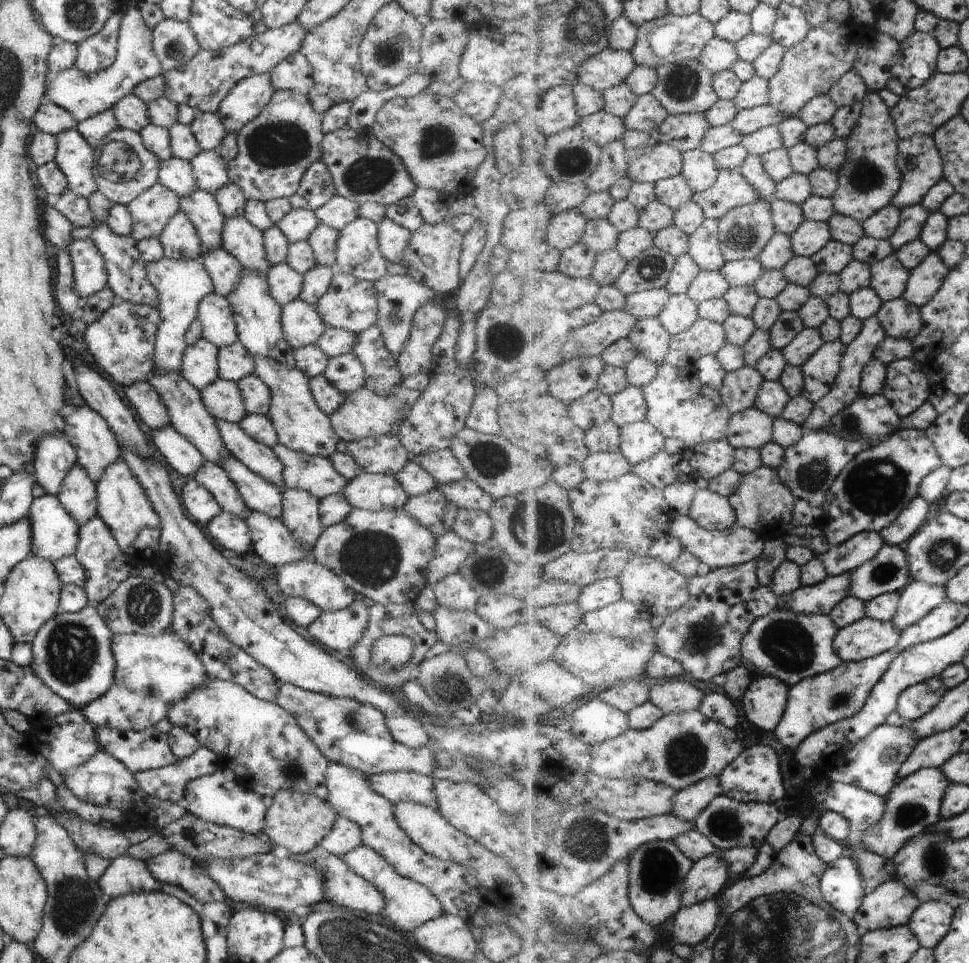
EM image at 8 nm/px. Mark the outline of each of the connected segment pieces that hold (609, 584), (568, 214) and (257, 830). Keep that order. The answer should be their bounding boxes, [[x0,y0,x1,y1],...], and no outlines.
[[580,580,625,612],[547,209,589,251],[183,767,268,835]]

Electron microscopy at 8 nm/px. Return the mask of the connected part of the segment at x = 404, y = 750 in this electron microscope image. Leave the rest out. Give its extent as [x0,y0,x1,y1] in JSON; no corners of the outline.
[274,683,434,776]

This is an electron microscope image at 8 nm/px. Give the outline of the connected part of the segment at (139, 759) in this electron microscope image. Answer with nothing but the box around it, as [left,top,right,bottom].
[96,727,177,775]

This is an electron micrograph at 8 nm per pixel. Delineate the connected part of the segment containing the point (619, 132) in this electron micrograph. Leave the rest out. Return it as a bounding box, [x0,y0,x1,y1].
[581,110,628,148]

